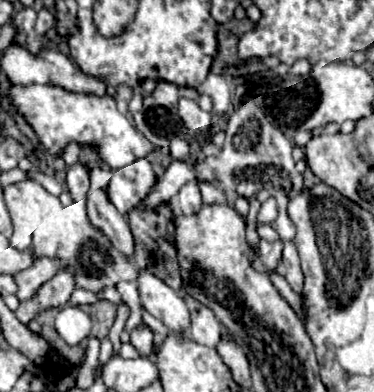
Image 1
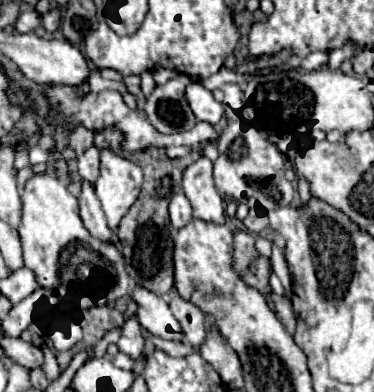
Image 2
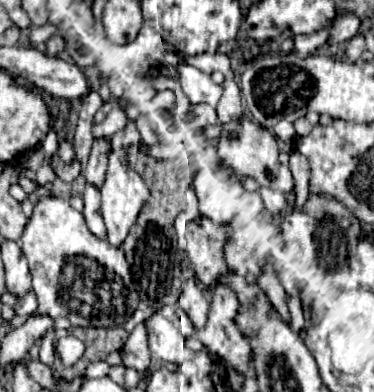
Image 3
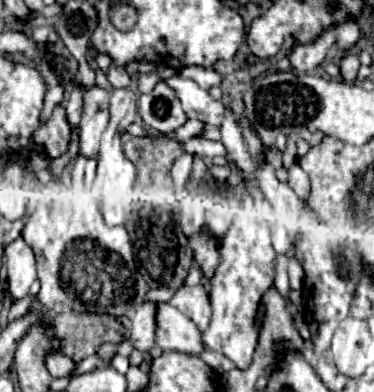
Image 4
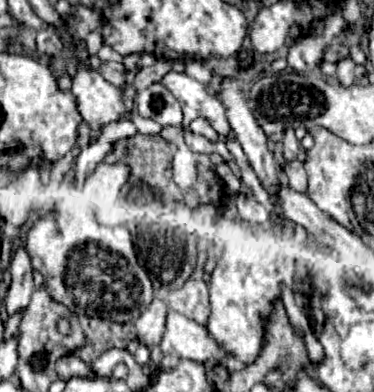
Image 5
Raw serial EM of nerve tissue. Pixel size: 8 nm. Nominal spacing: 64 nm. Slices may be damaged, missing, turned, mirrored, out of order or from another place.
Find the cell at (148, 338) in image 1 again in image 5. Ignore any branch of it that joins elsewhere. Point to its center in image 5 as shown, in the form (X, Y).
(150, 326)

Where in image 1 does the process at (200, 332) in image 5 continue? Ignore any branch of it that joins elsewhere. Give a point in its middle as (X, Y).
(159, 300)

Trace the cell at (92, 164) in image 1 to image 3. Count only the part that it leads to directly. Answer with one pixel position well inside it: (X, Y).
(155, 265)

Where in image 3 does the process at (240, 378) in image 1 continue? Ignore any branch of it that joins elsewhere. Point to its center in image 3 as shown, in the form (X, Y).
(221, 335)

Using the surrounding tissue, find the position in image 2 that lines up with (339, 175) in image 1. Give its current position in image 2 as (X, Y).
(328, 183)

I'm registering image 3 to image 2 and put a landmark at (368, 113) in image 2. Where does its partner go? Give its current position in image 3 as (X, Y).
(364, 96)

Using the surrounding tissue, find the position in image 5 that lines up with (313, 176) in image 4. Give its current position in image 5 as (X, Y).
(312, 174)

